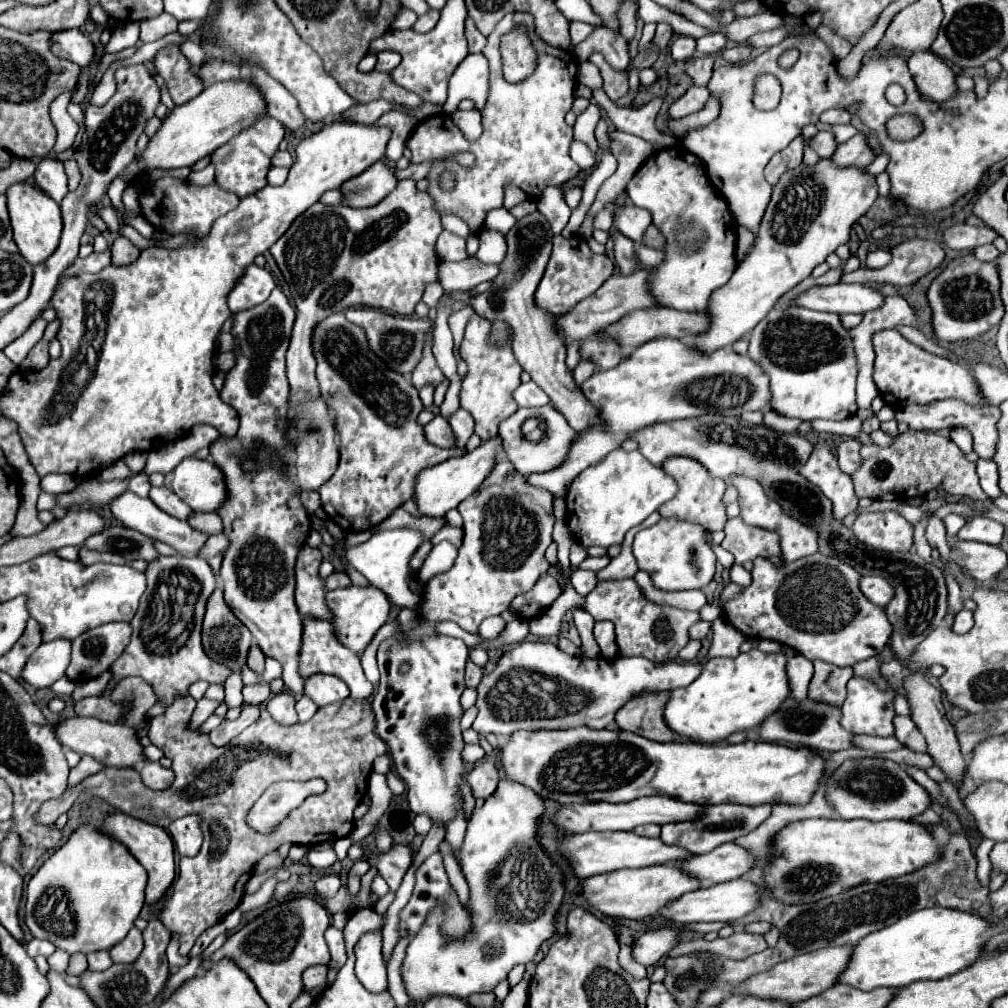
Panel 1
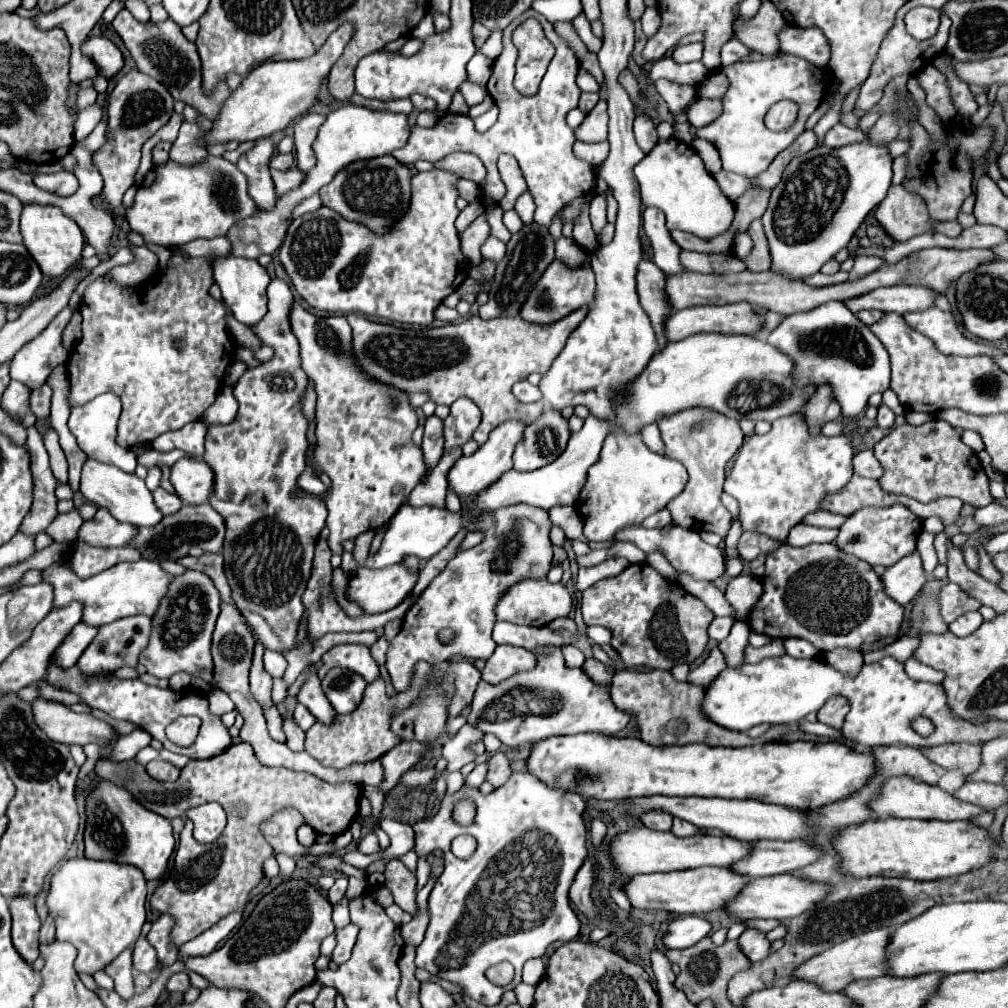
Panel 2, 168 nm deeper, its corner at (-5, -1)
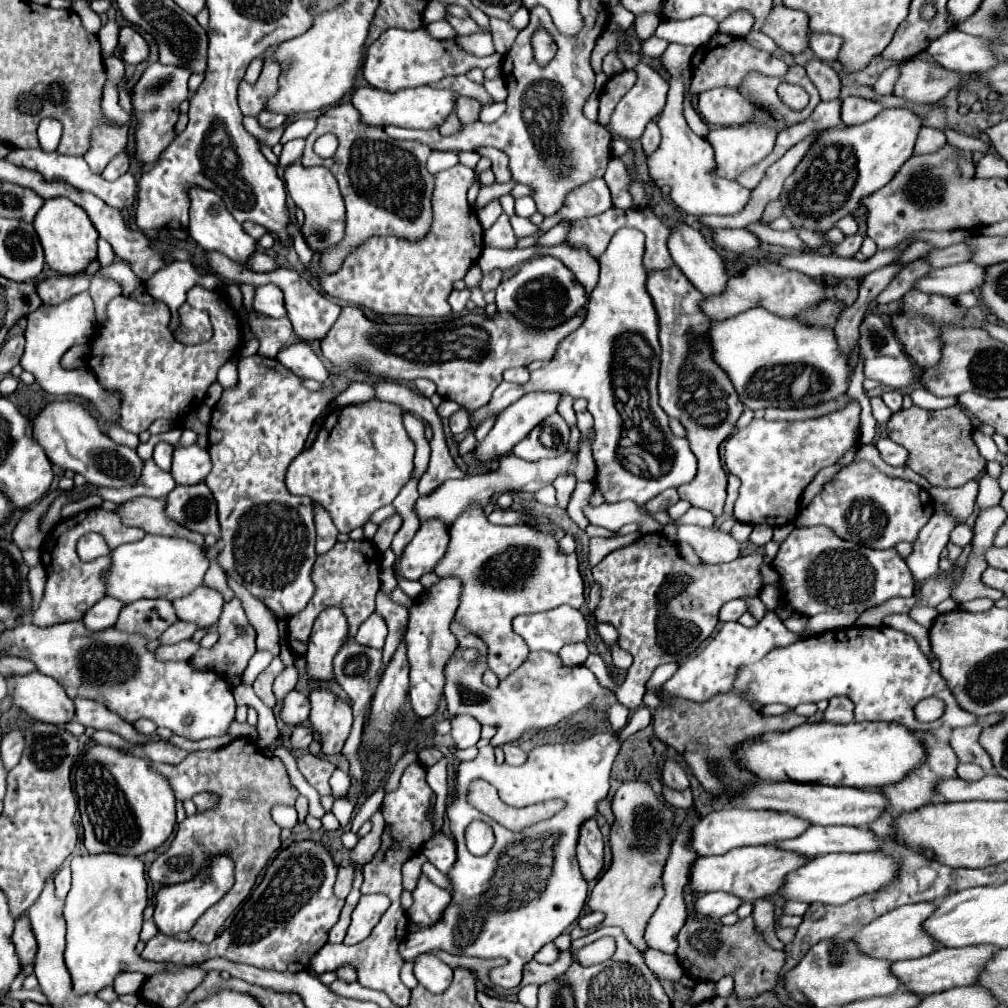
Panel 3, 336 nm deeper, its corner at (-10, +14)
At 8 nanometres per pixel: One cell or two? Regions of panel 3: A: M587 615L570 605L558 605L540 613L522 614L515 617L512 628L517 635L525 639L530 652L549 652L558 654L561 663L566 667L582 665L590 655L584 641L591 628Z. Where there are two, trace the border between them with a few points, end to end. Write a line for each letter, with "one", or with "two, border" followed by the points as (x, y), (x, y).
A: two, border (583, 642), (565, 644), (558, 651), (558, 654)

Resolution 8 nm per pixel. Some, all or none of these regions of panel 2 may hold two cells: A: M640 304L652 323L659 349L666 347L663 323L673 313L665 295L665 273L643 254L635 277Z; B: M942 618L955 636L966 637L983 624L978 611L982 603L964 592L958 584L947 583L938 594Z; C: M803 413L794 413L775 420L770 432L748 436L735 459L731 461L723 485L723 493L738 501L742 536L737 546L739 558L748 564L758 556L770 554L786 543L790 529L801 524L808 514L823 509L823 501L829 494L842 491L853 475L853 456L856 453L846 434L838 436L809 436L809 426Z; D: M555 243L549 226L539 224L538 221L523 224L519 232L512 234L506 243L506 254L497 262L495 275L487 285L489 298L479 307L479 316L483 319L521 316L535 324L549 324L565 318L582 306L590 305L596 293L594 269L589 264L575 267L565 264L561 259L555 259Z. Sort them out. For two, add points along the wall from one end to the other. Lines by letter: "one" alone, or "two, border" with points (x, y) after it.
A: one
B: two, border (977, 611), (966, 611), (949, 624)
C: two, border (743, 531), (758, 531), (781, 542)
D: two, border (555, 259), (541, 274), (532, 290), (526, 296), (525, 301), (521, 305), (519, 315)

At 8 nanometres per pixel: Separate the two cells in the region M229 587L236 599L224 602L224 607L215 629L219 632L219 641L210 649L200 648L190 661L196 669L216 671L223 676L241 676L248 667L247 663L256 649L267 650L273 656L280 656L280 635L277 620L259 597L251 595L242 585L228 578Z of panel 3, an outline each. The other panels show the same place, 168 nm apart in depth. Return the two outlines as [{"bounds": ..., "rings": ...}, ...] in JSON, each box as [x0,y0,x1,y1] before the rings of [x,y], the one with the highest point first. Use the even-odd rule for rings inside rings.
[{"bounds":[228,578,280,656],"rings":[[[228,578],[229,587],[234,591],[236,599],[241,601],[242,607],[247,614],[249,623],[256,631],[256,648],[267,650],[273,656],[280,656],[280,635],[277,620],[270,613],[259,597],[251,595],[242,585],[236,584]]]},{"bounds":[190,599,256,676],"rings":[[[239,599],[224,602],[224,607],[216,624],[215,629],[219,632],[219,641],[210,649],[200,648],[190,661],[196,669],[216,671],[223,676],[241,676],[248,667],[247,663],[252,658],[256,651],[256,631],[255,628],[249,623],[247,614],[242,607]]]}]

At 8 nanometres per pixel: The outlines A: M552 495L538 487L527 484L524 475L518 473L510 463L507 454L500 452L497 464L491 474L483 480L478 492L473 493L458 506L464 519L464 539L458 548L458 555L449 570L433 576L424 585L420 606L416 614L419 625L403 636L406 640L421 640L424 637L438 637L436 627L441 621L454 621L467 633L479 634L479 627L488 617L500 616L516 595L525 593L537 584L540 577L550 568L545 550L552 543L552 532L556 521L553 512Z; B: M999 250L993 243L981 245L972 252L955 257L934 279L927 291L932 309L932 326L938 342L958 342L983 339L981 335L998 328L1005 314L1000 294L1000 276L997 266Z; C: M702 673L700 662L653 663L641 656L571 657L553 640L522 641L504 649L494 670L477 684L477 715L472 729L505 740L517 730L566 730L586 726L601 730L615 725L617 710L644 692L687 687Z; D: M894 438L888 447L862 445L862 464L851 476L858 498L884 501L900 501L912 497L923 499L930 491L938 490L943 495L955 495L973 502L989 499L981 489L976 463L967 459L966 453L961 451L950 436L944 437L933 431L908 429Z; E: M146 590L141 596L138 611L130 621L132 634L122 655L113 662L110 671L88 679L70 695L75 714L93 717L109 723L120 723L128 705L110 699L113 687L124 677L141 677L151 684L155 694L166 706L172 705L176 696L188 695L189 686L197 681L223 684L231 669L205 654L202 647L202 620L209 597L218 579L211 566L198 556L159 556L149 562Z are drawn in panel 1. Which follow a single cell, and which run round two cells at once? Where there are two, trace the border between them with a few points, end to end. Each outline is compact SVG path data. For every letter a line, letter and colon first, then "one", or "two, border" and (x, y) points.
A: one
B: two, border (971, 252), (981, 260), (995, 262)
C: one
D: one
E: two, border (110, 670), (111, 677), (103, 692), (98, 695), (88, 695), (74, 702)

